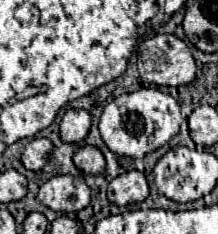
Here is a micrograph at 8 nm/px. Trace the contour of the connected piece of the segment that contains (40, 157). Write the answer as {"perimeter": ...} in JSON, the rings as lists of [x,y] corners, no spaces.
{"perimeter":[[[35,137],[33,141],[29,141],[25,145],[25,151],[21,155],[21,163],[29,171],[39,171],[47,163],[47,159],[51,155],[51,149],[53,149],[53,143],[49,139]]]}

